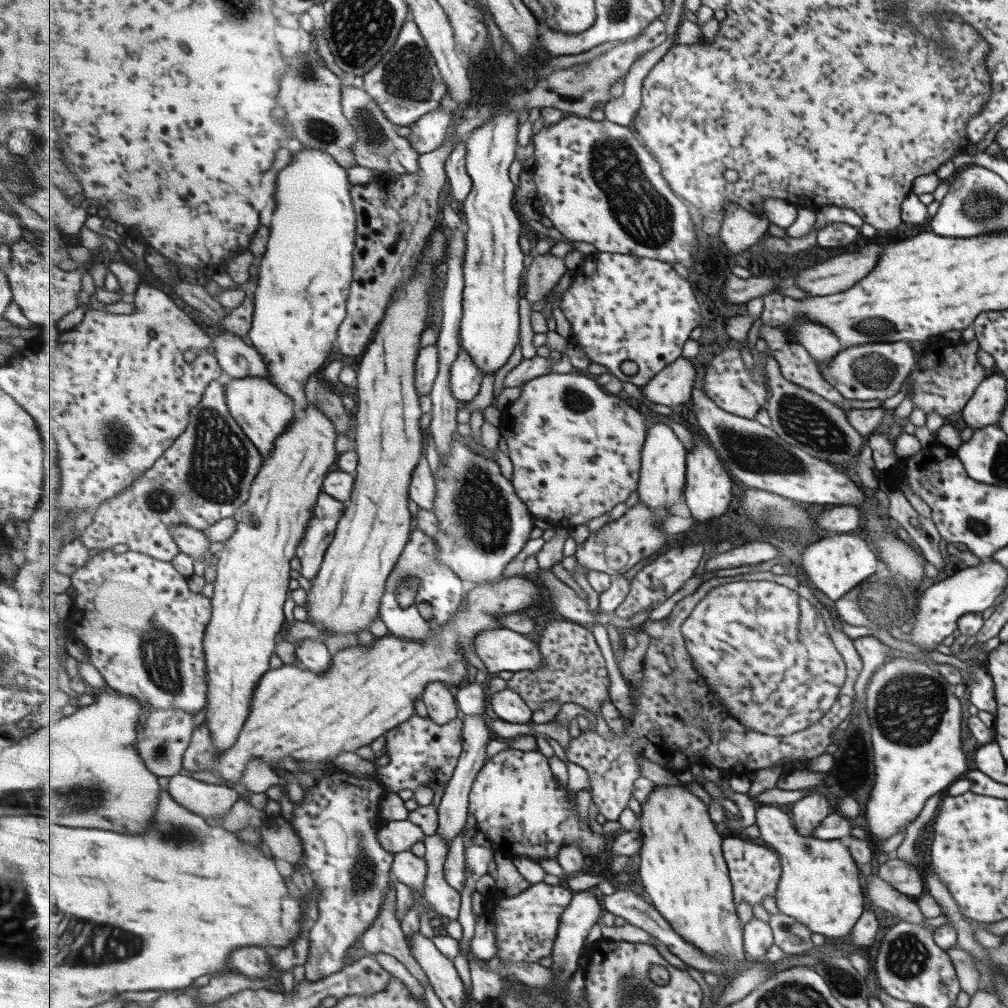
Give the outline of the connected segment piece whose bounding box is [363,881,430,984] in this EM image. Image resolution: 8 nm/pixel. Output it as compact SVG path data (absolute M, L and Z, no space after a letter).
M391 881L387 902L383 912L379 914L379 920L375 920L374 926L363 934L364 949L374 954L386 953L395 956L407 966L415 978L423 984L429 984L428 974L411 953L406 934L403 932L402 921L397 920L395 907L397 907L397 882Z

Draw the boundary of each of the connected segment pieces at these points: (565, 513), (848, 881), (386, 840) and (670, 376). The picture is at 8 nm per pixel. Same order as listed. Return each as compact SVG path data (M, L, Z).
M586 373L575 374L545 374L526 382L521 386L521 394L506 409L509 413L505 424L501 426L501 433L508 447L509 457L513 464L513 477L517 494L525 501L529 510L535 518L543 518L548 522L563 527L566 525L587 525L593 518L599 518L615 508L615 504L625 502L631 492L638 492L640 475L642 474L643 447L647 442L647 433L650 430L650 423L645 420L645 416L639 412L635 403L623 400L612 395L598 383L593 376Z
M775 804L759 805L755 808L754 817L759 838L775 849L782 860L783 875L775 898L778 910L797 918L813 934L821 934L824 938L845 936L863 910L857 868L847 846L837 839L819 840L801 835L794 828L789 814Z
M408 819L388 821L379 830L381 846L393 854L411 851L412 846L425 837L423 830Z
M679 357L673 364L664 368L644 387L639 387L647 402L665 406L682 406L693 398L695 386L695 366L691 360Z

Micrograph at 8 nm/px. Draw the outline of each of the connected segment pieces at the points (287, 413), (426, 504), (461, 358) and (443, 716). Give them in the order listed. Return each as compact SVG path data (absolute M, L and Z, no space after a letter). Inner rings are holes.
M249 376L249 378L233 378L227 387L227 404L231 415L242 425L247 436L254 441L262 456L267 458L275 450L275 440L287 431L293 424L295 416L295 401L293 397L279 389L277 385L265 378Z
M421 457L419 466L415 467L413 479L411 479L410 499L419 508L435 510L435 499L437 499L437 482L427 458Z
M462 350L449 372L451 393L455 395L459 402L475 400L475 396L481 390L483 375L481 367L475 363L473 357L467 351Z
M433 682L426 688L423 696L428 716L431 716L439 726L449 724L451 720L457 718L458 699L453 696L443 682Z

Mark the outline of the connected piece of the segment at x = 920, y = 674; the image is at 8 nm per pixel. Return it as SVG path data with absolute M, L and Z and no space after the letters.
M896 658L883 663L865 686L864 708L871 724L875 778L865 803L868 838L883 842L905 828L923 804L968 770L961 750L961 706L949 684L935 669L918 660Z

